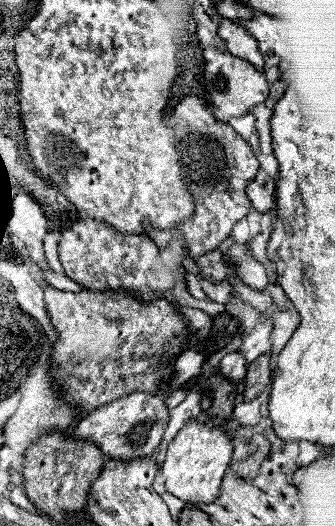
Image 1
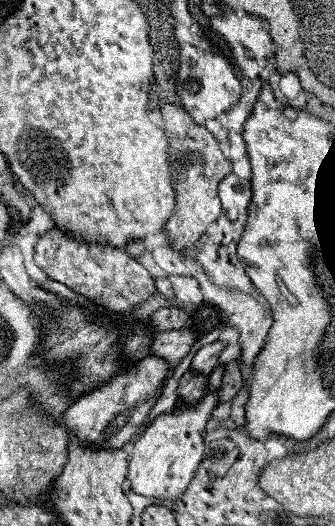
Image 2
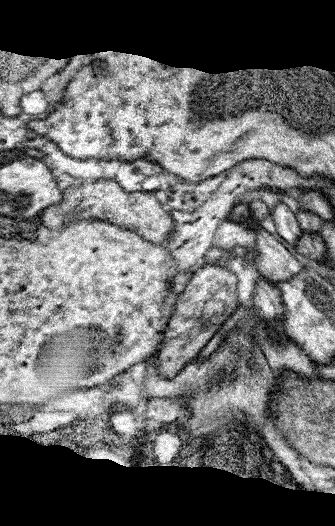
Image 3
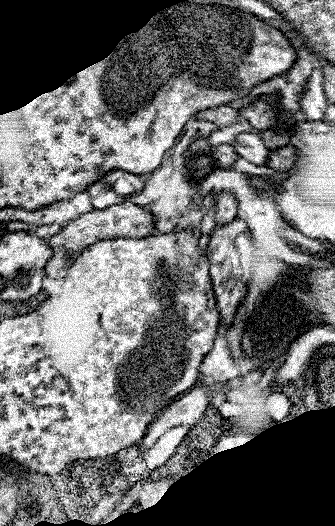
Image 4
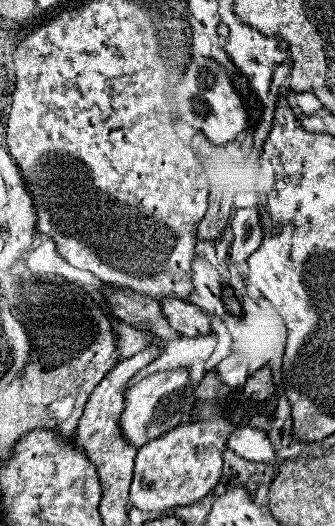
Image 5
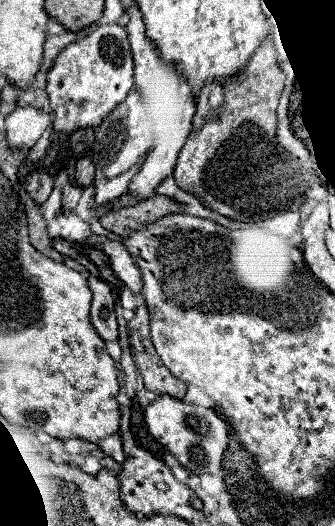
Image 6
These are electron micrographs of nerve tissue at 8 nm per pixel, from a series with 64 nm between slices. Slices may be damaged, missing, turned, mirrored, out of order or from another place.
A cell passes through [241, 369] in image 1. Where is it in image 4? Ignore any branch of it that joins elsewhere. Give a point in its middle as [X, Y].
[252, 146]

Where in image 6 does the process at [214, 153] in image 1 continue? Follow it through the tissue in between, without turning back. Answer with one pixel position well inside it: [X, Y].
[156, 378]

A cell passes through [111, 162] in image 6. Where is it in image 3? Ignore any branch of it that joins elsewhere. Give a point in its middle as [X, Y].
[316, 314]

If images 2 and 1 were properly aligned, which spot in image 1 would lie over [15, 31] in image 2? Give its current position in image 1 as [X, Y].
[38, 33]

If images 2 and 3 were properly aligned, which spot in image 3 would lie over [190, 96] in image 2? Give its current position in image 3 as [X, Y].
[31, 203]

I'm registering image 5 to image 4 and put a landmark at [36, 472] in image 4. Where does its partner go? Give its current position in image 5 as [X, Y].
[19, 44]

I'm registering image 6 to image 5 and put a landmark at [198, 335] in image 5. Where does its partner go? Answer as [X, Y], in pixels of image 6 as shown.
[114, 206]

